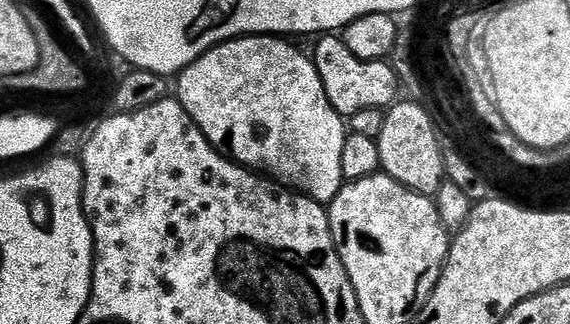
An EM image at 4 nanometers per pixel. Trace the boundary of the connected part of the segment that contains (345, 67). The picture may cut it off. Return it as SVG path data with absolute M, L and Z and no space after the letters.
M337 35L318 36L311 56L319 71L319 79L323 79L323 91L327 91L327 99L331 99L331 107L335 107L342 117L348 119L368 109L386 110L398 100L397 73L388 60L359 59L359 55L347 51L344 40Z

